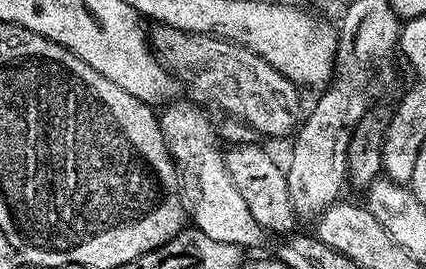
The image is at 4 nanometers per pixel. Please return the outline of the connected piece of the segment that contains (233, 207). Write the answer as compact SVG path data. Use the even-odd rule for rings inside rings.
M171 101L162 108L159 128L179 173L185 211L190 222L191 219L195 222L192 223L194 230L205 233L205 237L213 237L213 241L239 239L239 247L244 249L257 246L265 236L265 231L254 221L244 198L233 185L229 170L226 169L224 148L219 148L219 135L210 117L202 111L202 106L183 102Z

